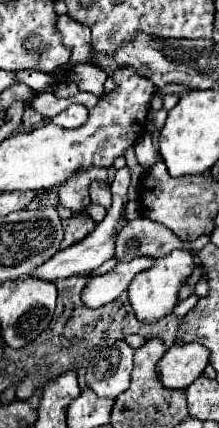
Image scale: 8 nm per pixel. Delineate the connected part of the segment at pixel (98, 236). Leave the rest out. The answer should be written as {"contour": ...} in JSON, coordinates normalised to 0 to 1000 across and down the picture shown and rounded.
{"contour":[[[553,393],[525,407],[525,421],[507,430],[507,449],[516,449],[516,477],[489,491],[489,505],[425,533],[425,542],[406,542],[370,565],[269,584],[242,603],[224,603],[205,617],[187,617],[169,631],[151,631],[142,645],[160,650],[196,650],[196,654],[269,654],[269,650],[306,650],[306,645],[397,645],[416,631],[452,626],[470,612],[489,612],[498,603],[525,603],[525,565],[534,565],[534,547],[553,542],[553,533],[571,528],[571,477],[580,477],[580,439],[589,439],[589,397]]]}

